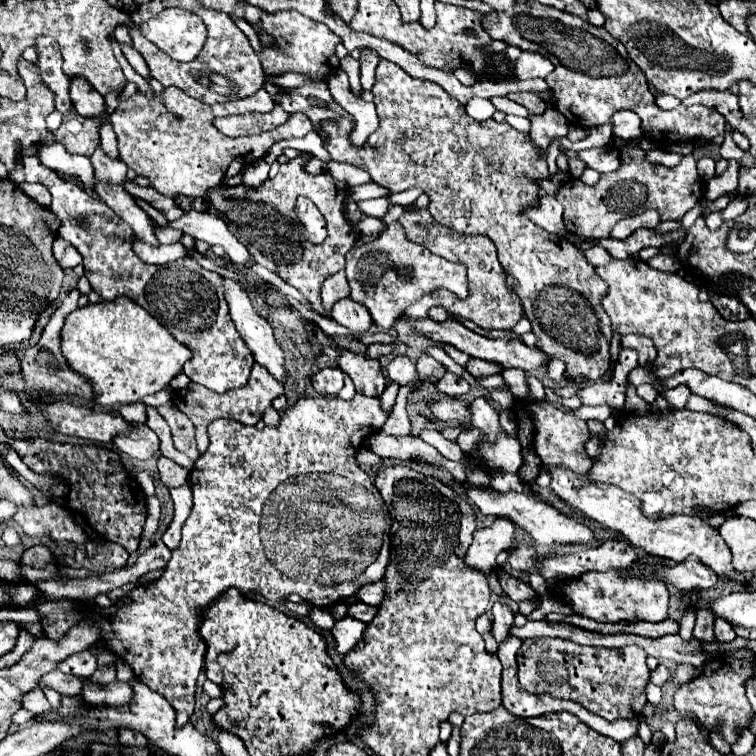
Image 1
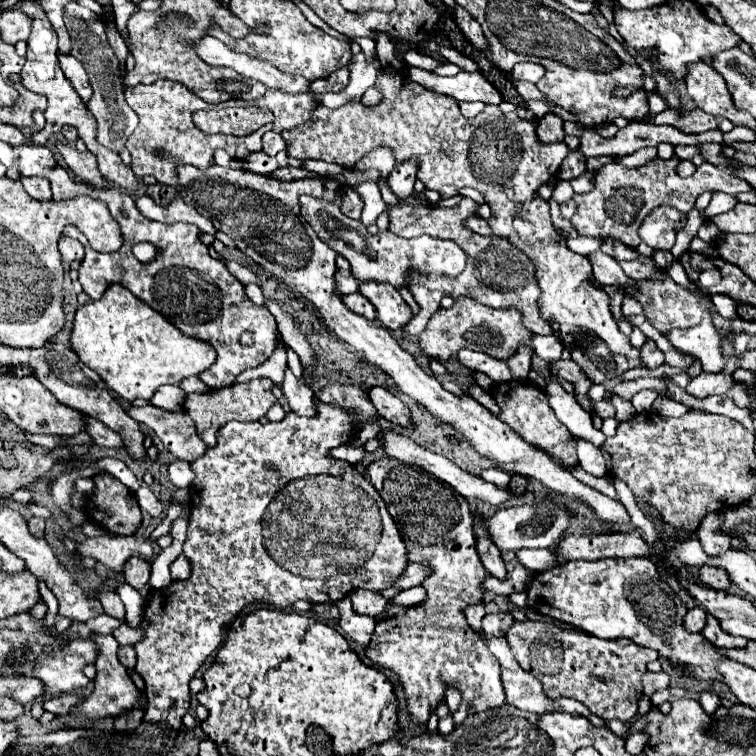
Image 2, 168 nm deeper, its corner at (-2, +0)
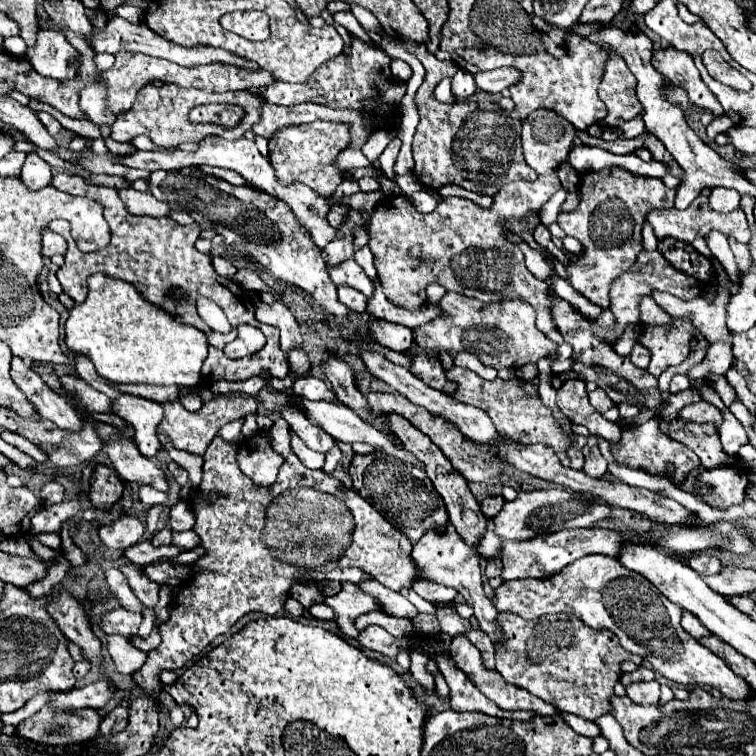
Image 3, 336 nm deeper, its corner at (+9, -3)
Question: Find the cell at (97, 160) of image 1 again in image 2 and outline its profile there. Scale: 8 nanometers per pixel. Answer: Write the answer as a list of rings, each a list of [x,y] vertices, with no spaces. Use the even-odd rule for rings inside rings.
[[[68,4],[66,12],[64,12],[64,24],[66,24],[70,38],[72,38],[72,52],[70,54],[82,62],[84,70],[90,76],[90,84],[94,88],[94,96],[88,102],[88,110],[92,112],[92,116],[98,122],[96,140],[102,146],[112,148],[114,152],[120,152],[126,146],[126,140],[132,134],[132,130],[138,126],[138,116],[124,100],[124,88],[120,84],[120,70],[116,64],[116,56],[114,56],[112,48],[108,46],[106,28],[94,12],[90,12],[88,8],[84,8],[80,4]]]

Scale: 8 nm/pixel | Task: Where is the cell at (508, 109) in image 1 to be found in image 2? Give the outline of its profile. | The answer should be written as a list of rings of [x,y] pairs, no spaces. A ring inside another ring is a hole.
[[[408,68],[408,78],[416,80],[420,86],[434,90],[438,94],[446,94],[446,96],[454,96],[456,100],[464,100],[464,102],[484,102],[484,104],[500,104],[502,102],[502,94],[500,90],[488,82],[484,76],[480,74],[470,74],[470,72],[460,72],[452,78],[442,78],[434,72],[428,70],[420,70],[420,68]]]

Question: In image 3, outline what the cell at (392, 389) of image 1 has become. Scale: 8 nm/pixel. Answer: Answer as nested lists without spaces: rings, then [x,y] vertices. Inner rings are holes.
[[[335,445],[333,447],[333,451],[329,451],[329,455],[327,455],[327,459],[325,459],[325,465],[323,465],[323,471],[325,473],[333,473],[333,469],[339,465],[339,461],[341,461],[341,451],[339,451],[339,447]]]

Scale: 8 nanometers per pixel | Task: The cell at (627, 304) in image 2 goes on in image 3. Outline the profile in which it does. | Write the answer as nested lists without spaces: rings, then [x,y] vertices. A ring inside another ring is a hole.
[[[609,169],[583,175],[579,187],[581,201],[571,213],[559,215],[561,229],[583,245],[583,253],[565,267],[569,283],[599,307],[609,307],[609,287],[617,275],[631,269],[637,253],[643,249],[641,225],[647,211],[655,207],[673,207],[675,189],[663,185],[661,179],[629,175],[621,169]]]

